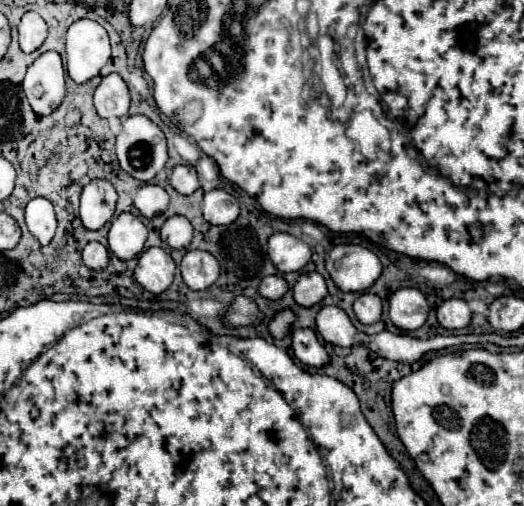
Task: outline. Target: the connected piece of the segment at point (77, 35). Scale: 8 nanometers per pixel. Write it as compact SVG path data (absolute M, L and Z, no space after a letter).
M79 19L75 21L69 31L67 31L67 73L75 83L85 83L91 77L99 75L101 67L109 61L111 47L109 47L109 37L107 31L91 21L91 19Z

